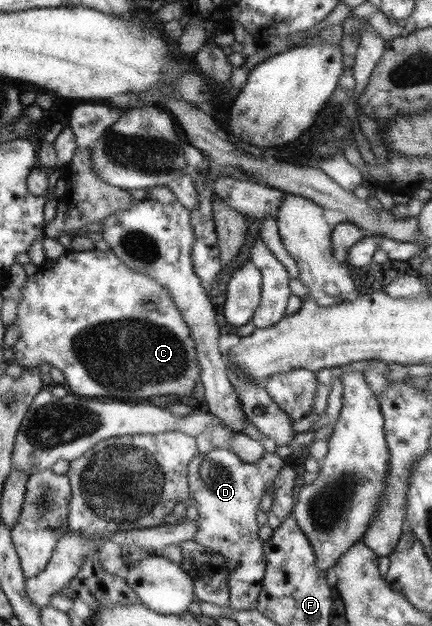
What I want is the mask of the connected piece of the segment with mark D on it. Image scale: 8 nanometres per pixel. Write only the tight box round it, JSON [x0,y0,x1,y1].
[188,447,288,610]

